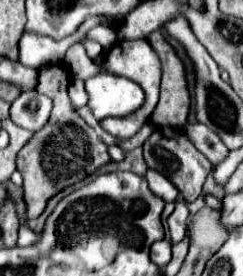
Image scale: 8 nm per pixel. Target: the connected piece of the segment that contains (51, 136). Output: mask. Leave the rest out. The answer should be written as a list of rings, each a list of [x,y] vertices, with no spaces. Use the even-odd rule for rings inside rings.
[[[63,63],[45,65],[39,69],[37,91],[53,99],[53,113],[49,123],[33,135],[33,139],[17,153],[17,171],[23,175],[23,201],[27,205],[27,219],[35,219],[47,205],[47,199],[59,193],[61,189],[85,179],[95,173],[97,167],[109,161],[107,145],[97,137],[97,133],[75,113],[75,107],[69,101],[67,85],[69,71]],[[45,161],[51,161],[51,171],[45,169]]]

